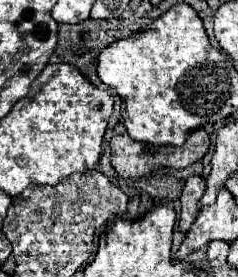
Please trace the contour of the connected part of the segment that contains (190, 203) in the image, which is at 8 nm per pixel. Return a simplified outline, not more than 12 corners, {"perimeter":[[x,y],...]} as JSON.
{"perimeter":[[187,178],[181,194],[179,230],[187,232],[199,214],[205,178]]}

